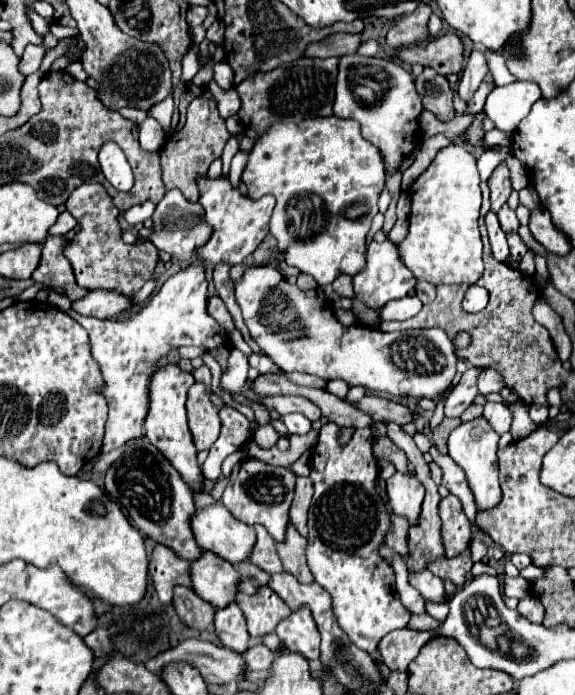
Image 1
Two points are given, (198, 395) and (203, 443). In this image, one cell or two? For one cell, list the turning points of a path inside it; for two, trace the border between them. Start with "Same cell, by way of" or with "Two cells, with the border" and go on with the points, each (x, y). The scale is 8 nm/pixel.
Same cell, by way of (211, 414)

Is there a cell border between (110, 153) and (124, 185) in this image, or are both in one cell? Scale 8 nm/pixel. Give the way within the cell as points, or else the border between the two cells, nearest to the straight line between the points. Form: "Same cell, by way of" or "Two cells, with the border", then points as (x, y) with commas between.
Same cell, by way of (125, 183)

